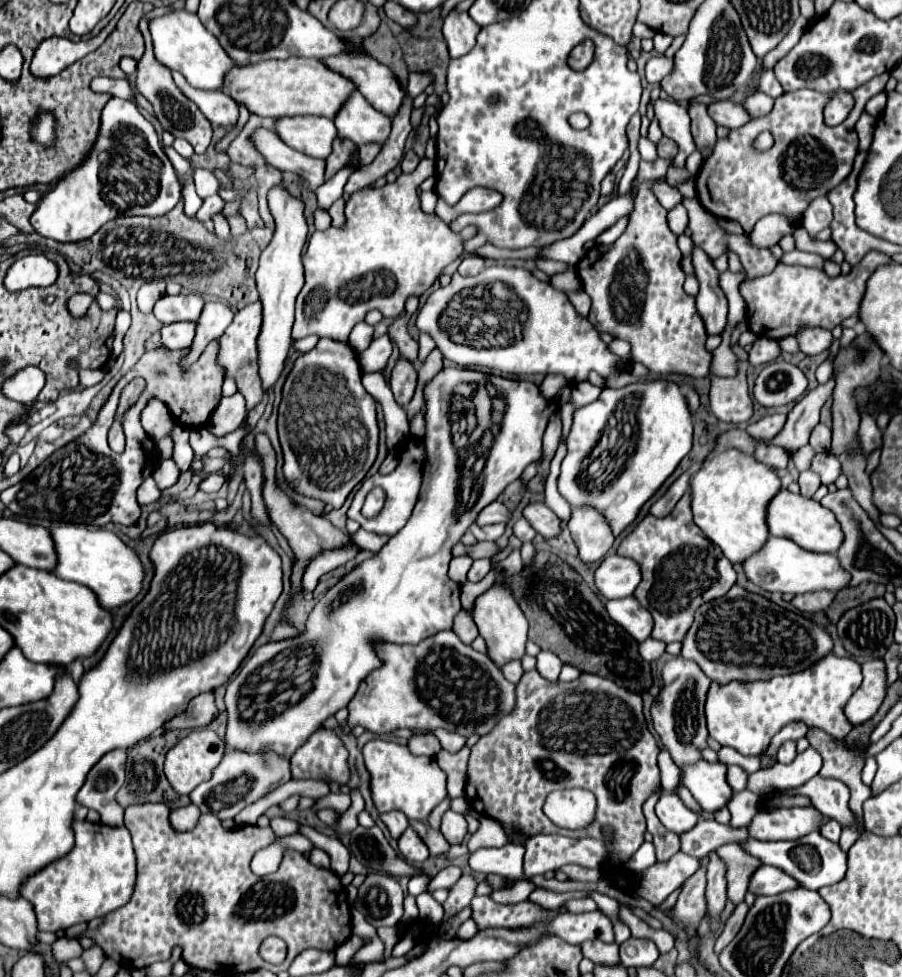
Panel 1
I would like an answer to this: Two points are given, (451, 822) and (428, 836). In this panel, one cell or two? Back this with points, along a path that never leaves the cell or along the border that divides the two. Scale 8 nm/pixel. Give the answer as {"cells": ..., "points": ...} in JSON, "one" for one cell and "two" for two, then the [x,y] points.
{"cells":"two","points":[[440,830],[442,832],[442,835],[444,835],[445,840],[448,840],[448,843],[451,845]]}

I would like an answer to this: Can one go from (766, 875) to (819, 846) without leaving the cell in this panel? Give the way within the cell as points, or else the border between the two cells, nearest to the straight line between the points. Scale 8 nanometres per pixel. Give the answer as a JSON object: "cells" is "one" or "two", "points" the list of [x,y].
{"cells":"two","points":[[763,864],[773,865],[785,871],[789,876],[795,877],[801,886]]}

